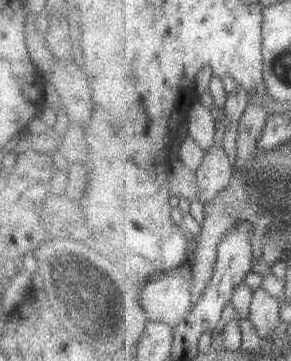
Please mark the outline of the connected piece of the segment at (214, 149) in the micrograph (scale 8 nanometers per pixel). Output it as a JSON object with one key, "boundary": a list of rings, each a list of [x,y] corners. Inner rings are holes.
{"boundary":[[[213,145],[206,150],[201,167],[198,171],[199,195],[206,202],[212,201],[222,189],[228,187],[235,169],[230,165],[228,153],[224,148]]]}

